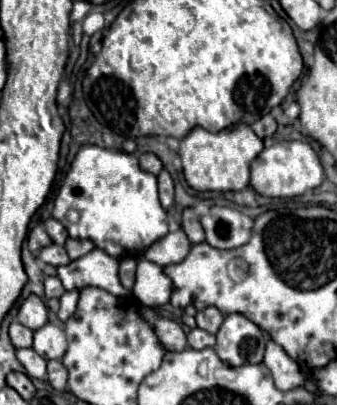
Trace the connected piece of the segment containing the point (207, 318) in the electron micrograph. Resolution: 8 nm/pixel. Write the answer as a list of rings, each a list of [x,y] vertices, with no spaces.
[[[206,308],[206,310],[202,310],[202,312],[196,314],[198,328],[202,328],[202,330],[206,330],[210,334],[216,334],[218,332],[222,320],[224,320],[224,316],[220,314],[218,308]]]

